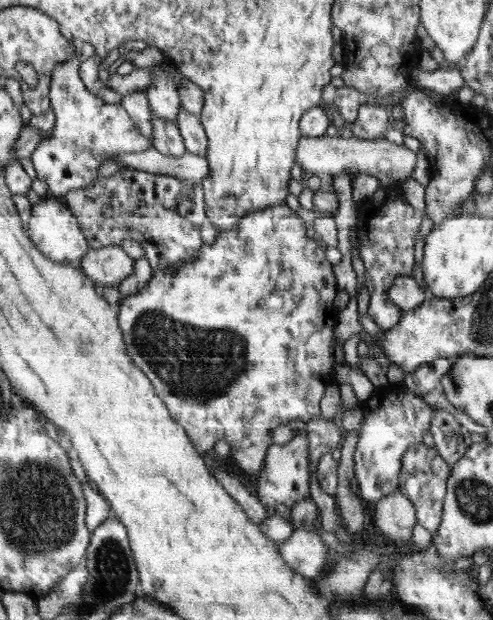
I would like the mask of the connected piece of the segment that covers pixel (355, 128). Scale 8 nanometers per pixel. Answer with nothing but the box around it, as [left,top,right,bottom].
[351,106,389,140]

